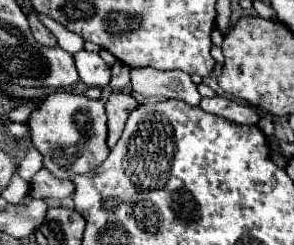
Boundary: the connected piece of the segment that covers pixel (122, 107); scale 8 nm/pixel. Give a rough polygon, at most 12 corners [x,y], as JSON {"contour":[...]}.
{"contour":[[124,92],[106,100],[108,148],[122,134],[136,100]]}

